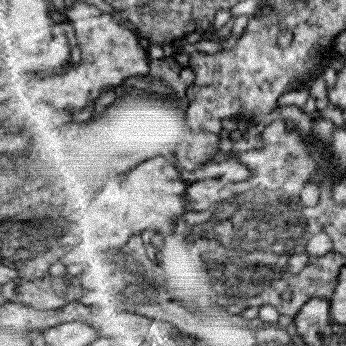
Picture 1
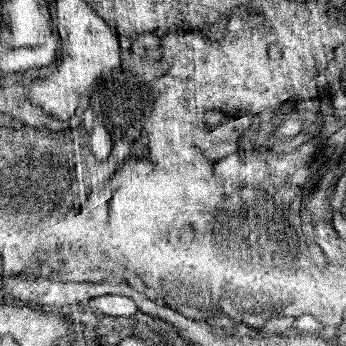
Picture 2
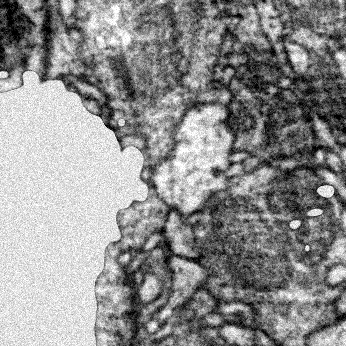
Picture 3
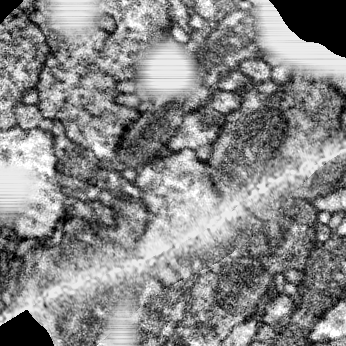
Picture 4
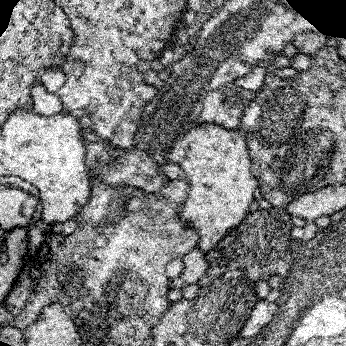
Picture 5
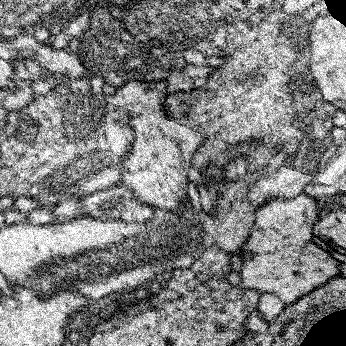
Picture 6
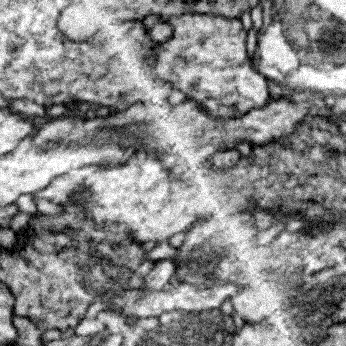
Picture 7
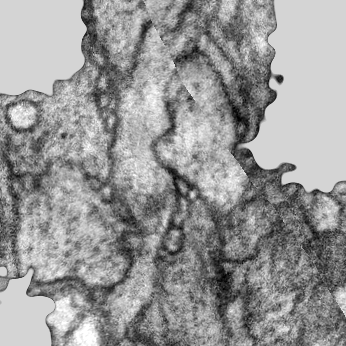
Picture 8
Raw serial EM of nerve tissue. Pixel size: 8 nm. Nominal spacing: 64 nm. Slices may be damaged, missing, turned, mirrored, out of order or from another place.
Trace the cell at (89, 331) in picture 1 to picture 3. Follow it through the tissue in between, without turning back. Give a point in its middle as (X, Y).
(299, 58)

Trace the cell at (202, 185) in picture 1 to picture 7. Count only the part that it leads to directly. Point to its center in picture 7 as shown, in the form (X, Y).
(62, 187)

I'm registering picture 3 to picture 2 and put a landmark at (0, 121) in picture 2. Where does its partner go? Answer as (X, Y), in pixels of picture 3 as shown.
(81, 41)

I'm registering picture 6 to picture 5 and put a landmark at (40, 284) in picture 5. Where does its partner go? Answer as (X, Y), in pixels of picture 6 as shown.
(334, 122)

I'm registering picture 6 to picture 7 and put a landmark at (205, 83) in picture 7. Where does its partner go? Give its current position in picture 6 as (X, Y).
(261, 250)

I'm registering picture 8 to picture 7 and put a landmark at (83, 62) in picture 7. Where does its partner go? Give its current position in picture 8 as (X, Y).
(61, 113)

